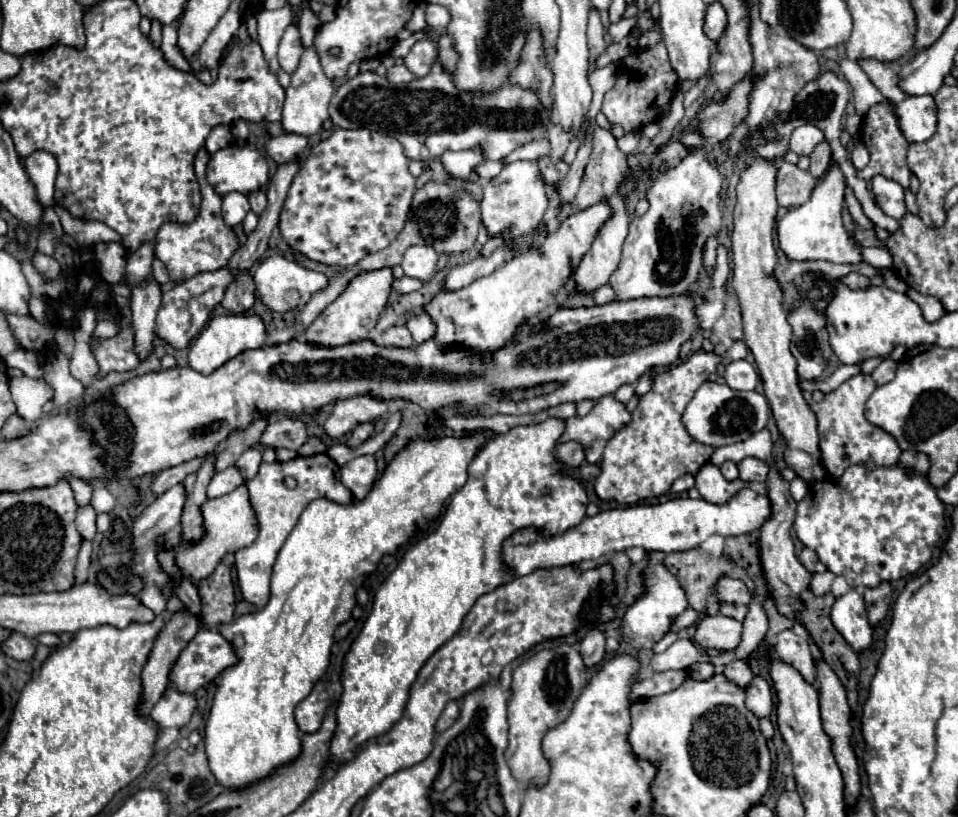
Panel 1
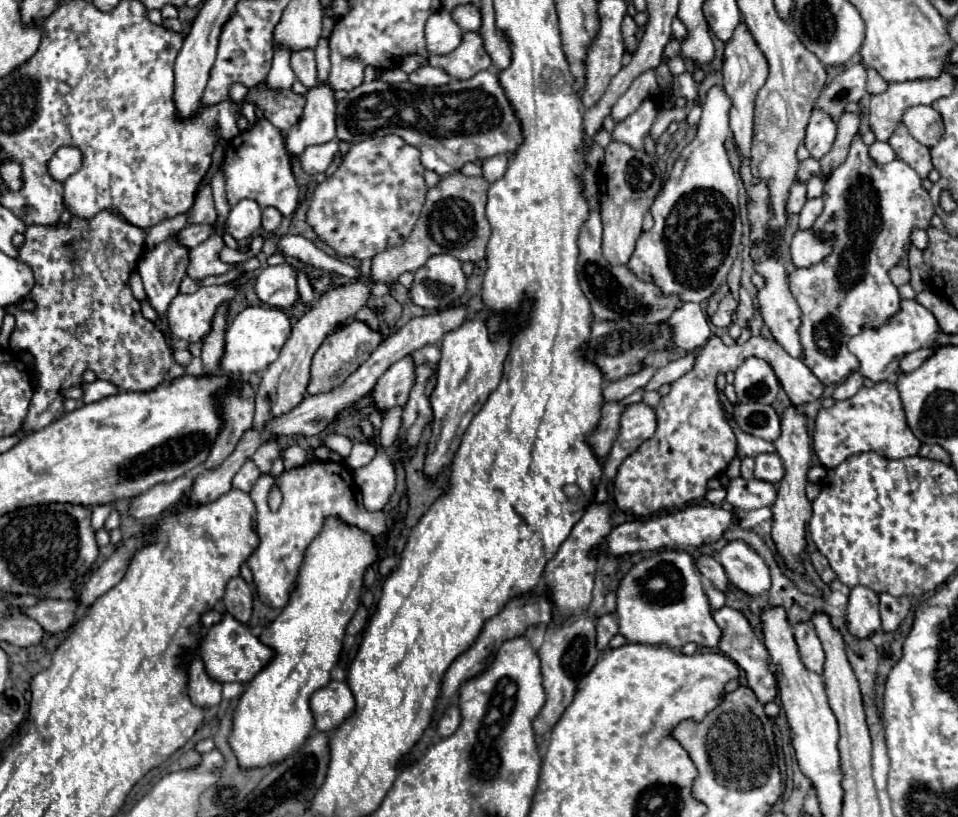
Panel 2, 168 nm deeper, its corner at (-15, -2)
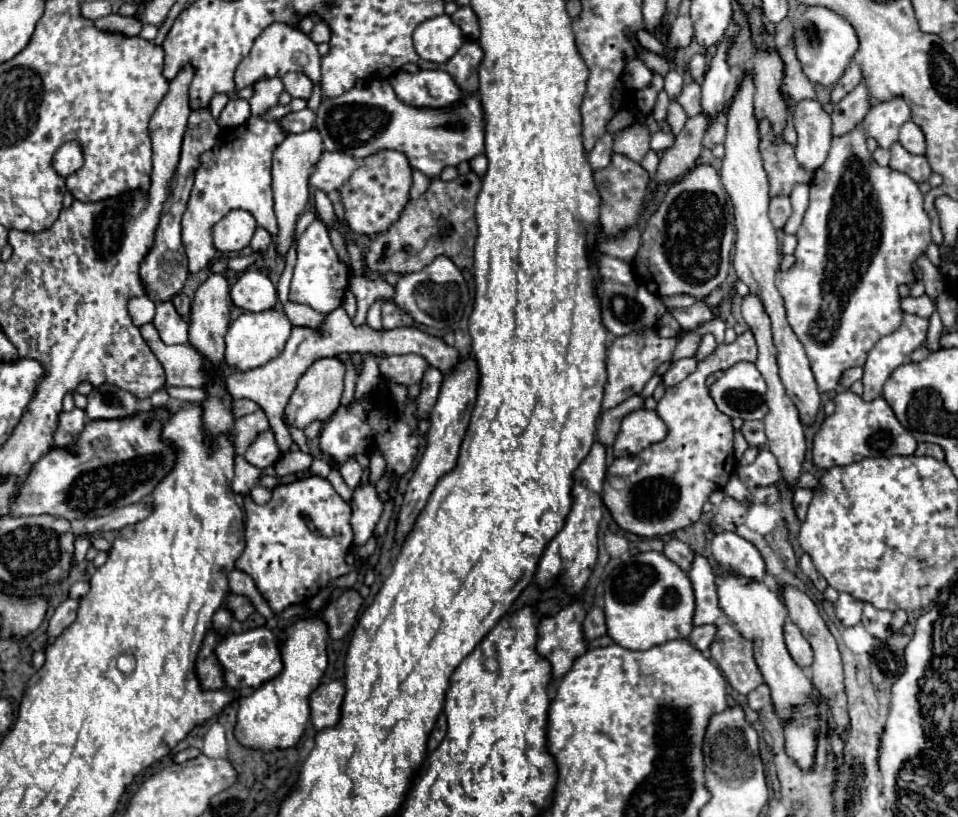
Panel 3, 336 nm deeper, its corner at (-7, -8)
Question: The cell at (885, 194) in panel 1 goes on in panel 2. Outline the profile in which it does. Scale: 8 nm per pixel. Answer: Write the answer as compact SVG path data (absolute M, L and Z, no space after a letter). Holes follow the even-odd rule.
M861 134L853 138L847 160L825 178L821 198L823 212L815 220L813 232L833 240L833 252L819 264L793 270L789 274L789 286L801 308L801 344L807 352L803 362L823 386L829 386L843 382L859 368L859 360L847 350L847 340L859 334L863 328L879 328L887 324L899 312L901 296L889 278L889 270L901 262L905 248L909 248L913 228L927 230L931 226L935 210L929 192L921 186L917 172L903 160L895 160L883 166L873 162L869 148L861 140Z

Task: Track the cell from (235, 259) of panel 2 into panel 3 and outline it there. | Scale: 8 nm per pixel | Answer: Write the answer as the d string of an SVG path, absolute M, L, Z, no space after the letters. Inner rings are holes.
M263 78L263 82L255 82L253 96L251 96L251 118L247 120L247 124L235 126L235 128L223 128L219 138L217 138L217 144L201 156L201 166L197 168L191 198L187 202L187 212L183 214L183 222L181 222L181 240L185 246L187 258L189 258L189 272L191 274L197 274L211 264L213 244L211 244L211 232L209 230L215 222L219 222L233 208L245 208L247 212L253 214L253 218L257 220L259 226L269 230L271 236L277 234L277 218L275 218L275 210L273 210L273 188L271 188L271 158L273 158L273 150L283 142L285 132L279 128L277 120L265 122L261 118L261 114L267 108L279 104L281 92L283 92L283 82L279 78Z

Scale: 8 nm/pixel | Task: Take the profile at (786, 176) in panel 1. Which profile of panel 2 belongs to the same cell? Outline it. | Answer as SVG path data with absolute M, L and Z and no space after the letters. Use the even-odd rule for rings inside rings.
M795 182L795 184L791 186L791 190L789 190L787 212L789 212L789 214L799 214L805 202L807 202L807 196L805 196L805 184Z

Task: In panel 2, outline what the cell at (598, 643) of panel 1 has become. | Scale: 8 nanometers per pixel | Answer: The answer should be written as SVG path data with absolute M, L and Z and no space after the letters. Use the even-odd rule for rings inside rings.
M603 614L597 618L597 644L599 650L609 646L609 640L617 634L617 618L615 614Z

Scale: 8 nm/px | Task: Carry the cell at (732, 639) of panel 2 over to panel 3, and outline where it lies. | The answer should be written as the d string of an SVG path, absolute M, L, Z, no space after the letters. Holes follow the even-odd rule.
M731 622L717 626L717 634L711 644L711 658L719 664L729 684L739 694L749 694L763 684L763 676L753 656L752 642L743 638Z

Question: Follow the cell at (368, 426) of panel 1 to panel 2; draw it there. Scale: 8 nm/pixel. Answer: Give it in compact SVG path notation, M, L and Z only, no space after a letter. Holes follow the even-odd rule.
M359 442L359 444L353 446L353 450L351 450L349 458L345 460L345 464L347 464L349 468L357 470L357 468L363 468L365 464L369 464L369 462L375 458L375 454L377 454L375 446L371 446L369 442Z

